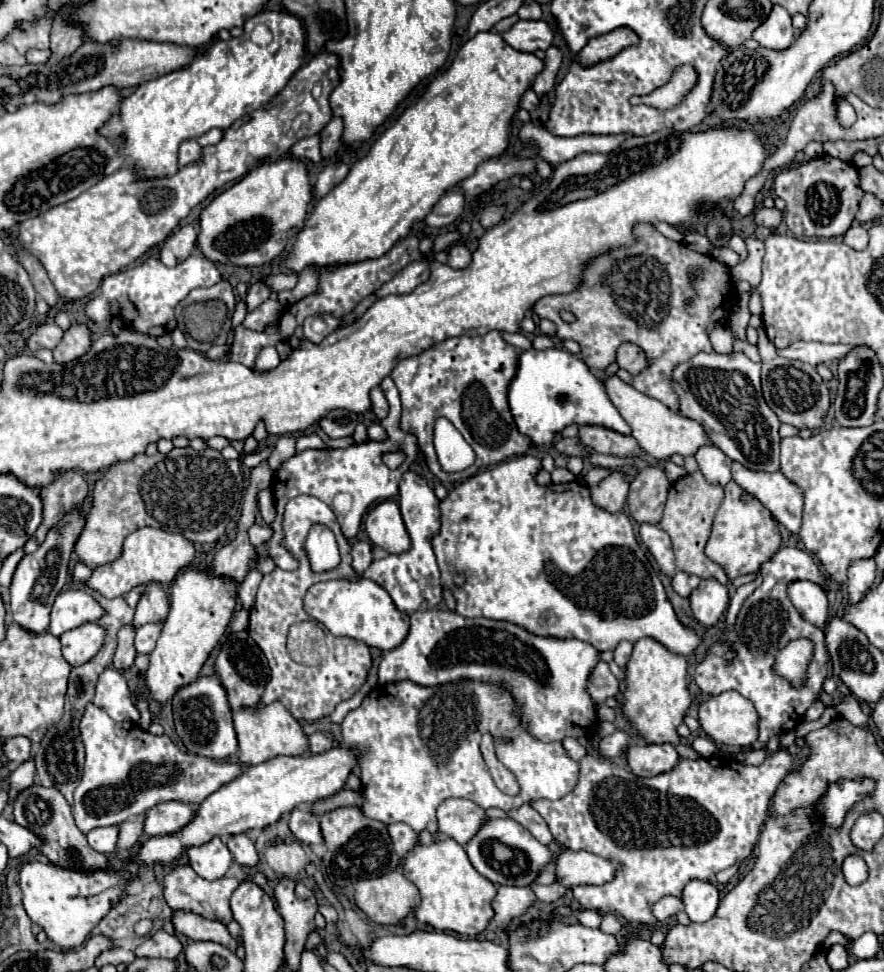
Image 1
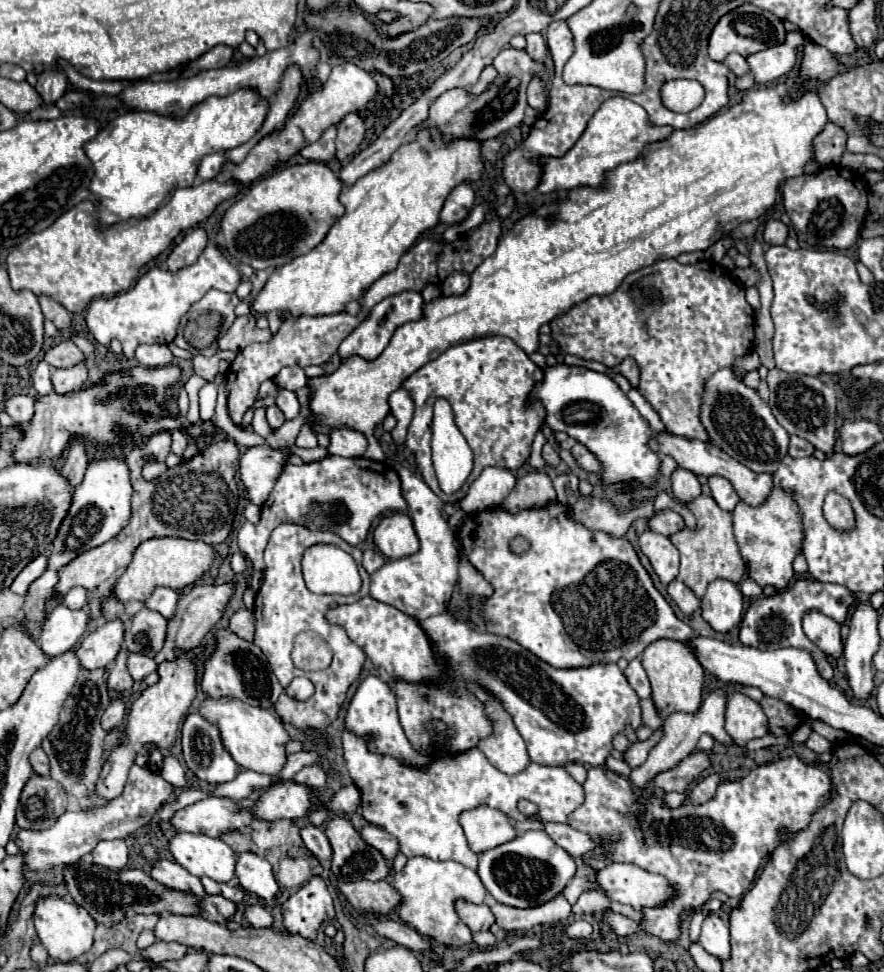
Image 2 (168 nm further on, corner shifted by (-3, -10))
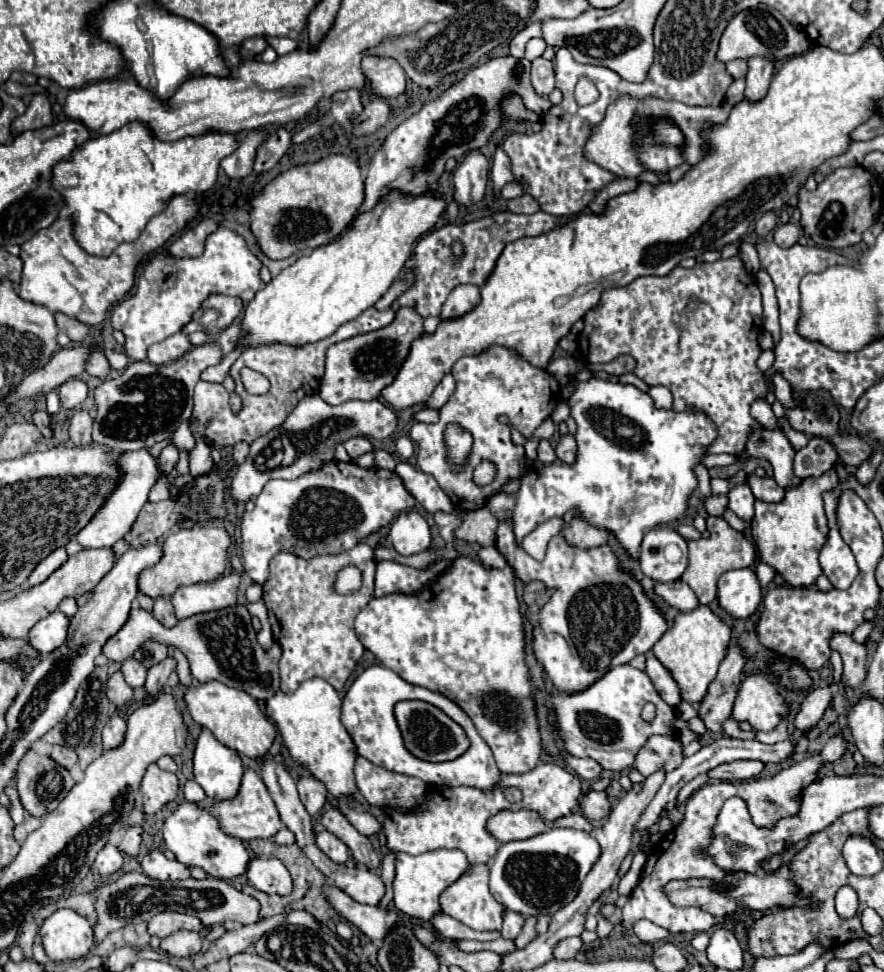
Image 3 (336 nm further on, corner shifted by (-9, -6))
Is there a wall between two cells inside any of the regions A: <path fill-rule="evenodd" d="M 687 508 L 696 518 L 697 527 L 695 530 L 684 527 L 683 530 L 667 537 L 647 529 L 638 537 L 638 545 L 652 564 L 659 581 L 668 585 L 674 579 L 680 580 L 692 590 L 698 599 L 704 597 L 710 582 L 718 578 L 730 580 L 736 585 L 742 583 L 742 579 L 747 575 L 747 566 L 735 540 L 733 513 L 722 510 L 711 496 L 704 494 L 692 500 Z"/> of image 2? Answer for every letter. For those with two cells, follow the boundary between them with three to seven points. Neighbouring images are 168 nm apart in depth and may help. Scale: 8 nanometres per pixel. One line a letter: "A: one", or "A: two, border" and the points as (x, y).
A: two, border (669, 537), (669, 541), (678, 552), (677, 578)

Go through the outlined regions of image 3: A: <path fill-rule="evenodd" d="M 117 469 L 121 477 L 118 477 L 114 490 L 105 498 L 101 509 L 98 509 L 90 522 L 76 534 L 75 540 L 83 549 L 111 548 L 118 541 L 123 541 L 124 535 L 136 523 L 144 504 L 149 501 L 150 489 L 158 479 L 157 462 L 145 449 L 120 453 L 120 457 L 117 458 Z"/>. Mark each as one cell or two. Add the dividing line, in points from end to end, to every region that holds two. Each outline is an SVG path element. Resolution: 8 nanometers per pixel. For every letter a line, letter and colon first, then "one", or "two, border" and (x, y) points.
A: one

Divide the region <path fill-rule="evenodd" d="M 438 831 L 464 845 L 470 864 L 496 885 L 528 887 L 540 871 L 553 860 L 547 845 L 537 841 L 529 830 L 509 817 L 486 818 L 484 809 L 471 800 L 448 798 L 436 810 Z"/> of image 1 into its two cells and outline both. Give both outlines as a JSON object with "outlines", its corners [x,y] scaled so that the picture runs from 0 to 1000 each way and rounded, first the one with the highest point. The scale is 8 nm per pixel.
{"outlines":[[[[507,821],[493,833],[495,855],[525,869],[544,852],[550,840],[548,832],[533,823]]],[[[572,840],[549,843],[535,862],[525,868],[525,874],[537,895],[561,910],[597,913],[626,885],[619,869],[607,865],[598,854]]]]}

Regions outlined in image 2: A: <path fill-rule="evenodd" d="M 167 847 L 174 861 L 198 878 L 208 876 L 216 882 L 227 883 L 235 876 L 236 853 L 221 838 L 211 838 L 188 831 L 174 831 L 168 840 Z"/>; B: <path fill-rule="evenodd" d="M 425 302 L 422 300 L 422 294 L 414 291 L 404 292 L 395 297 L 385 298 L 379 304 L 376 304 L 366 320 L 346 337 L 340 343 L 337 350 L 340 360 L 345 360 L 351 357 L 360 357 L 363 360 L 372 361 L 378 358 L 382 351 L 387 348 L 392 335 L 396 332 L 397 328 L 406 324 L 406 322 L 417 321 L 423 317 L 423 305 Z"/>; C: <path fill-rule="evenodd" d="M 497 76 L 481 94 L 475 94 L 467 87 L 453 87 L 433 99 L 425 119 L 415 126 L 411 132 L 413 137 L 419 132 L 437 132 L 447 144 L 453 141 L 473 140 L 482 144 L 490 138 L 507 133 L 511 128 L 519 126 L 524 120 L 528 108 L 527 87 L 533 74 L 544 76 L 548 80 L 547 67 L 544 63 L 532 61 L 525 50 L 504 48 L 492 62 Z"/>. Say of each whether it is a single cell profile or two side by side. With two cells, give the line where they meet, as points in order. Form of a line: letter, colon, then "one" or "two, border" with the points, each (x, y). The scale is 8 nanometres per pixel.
A: one
B: one
C: one

